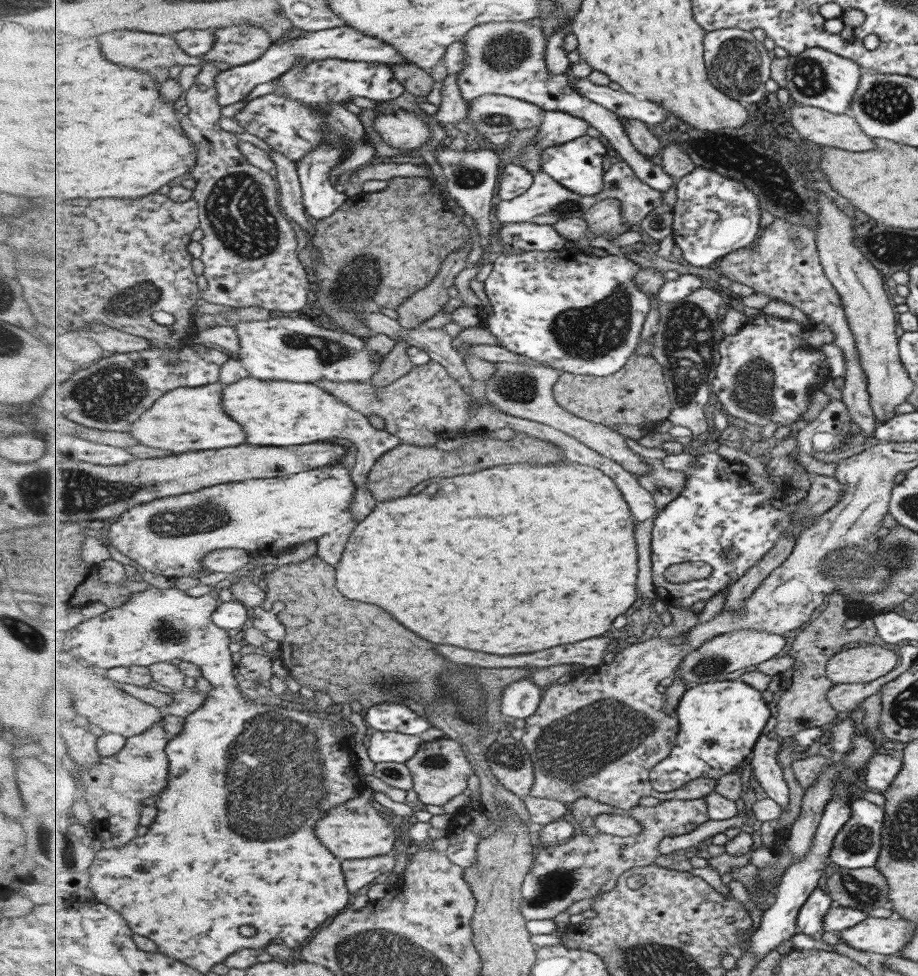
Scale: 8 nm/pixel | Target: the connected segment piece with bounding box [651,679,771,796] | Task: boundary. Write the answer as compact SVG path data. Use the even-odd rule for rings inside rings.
M742 680L705 682L688 688L675 710L679 718L676 747L652 770L653 788L664 796L675 796L683 786L699 778L719 780L743 764L751 754L771 718L771 708L760 690Z

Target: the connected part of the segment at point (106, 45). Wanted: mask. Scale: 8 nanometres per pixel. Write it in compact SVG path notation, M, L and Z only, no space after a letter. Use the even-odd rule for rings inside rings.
M114 29L113 32L99 34L101 44L103 44L103 54L107 60L129 66L129 68L139 68L143 72L155 74L159 68L171 68L181 65L181 67L195 64L202 66L202 57L193 58L179 46L177 39L172 35L162 35L151 32L143 32L137 29Z

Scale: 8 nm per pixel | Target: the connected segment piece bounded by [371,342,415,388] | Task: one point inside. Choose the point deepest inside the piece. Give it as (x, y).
(398, 363)

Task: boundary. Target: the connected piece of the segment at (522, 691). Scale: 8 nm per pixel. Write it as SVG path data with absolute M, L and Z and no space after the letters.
M530 677L510 684L502 696L502 713L514 719L528 719L537 712L544 691Z

